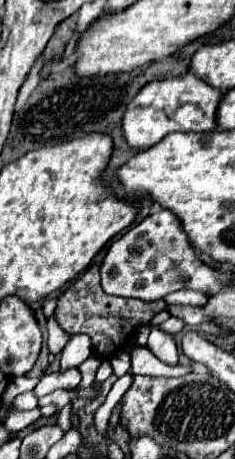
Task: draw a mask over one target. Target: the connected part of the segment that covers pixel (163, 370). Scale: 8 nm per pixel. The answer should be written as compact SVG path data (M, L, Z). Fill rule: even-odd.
M133 346L131 350L131 372L145 376L183 376L191 372L185 366L169 366L161 362L147 346Z

